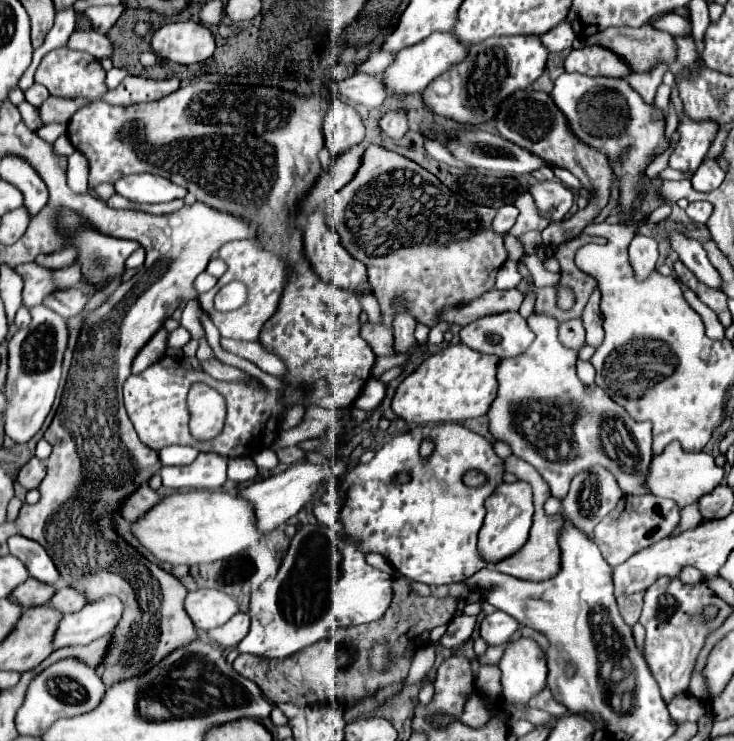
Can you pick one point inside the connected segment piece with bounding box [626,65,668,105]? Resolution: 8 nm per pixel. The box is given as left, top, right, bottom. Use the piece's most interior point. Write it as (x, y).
(646, 84)

